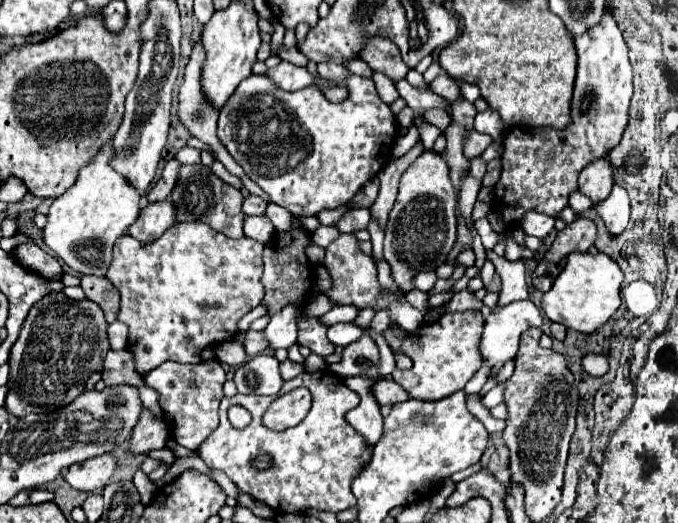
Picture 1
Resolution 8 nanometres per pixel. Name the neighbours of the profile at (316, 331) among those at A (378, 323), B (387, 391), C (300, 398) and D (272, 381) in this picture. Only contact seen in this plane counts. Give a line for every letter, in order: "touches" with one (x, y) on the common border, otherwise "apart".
A: apart
B: apart
C: apart
D: apart

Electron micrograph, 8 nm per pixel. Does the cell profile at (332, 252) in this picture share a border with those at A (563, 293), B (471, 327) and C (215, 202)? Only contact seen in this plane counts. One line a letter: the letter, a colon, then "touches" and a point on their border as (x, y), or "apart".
A: apart
B: touches (412, 331)
C: apart

